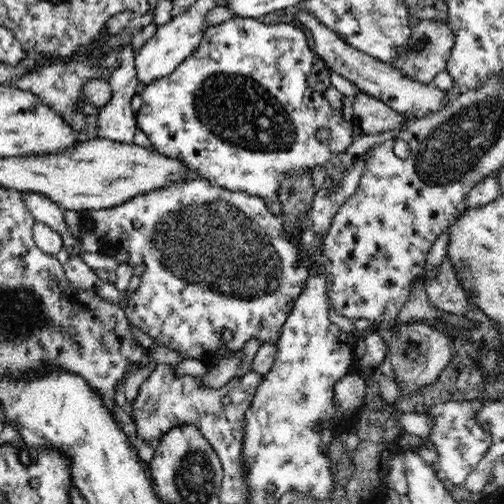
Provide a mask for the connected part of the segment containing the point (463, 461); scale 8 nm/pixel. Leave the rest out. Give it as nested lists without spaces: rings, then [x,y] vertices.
[[[472,400],[472,402],[442,402],[434,405],[434,408],[428,408],[428,413],[434,419],[434,426],[430,432],[430,441],[434,443],[438,451],[437,464],[440,470],[444,472],[446,480],[452,484],[463,484],[466,477],[472,472],[480,459],[486,454],[486,451],[493,443],[493,438],[489,432],[486,432],[475,419],[477,410],[483,407],[486,400]]]

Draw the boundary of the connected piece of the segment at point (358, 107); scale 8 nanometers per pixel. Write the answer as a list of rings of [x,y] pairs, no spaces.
[[[359,92],[353,97],[353,124],[365,134],[380,134],[388,130],[402,131],[403,115],[385,102]]]

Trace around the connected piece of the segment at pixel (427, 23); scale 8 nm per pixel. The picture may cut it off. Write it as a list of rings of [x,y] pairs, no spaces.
[[[421,20],[411,27],[412,35],[408,46],[404,48],[404,52],[394,62],[390,62],[390,65],[396,67],[398,71],[402,71],[410,79],[430,85],[435,76],[446,70],[454,46],[455,35],[450,31],[447,21]]]

